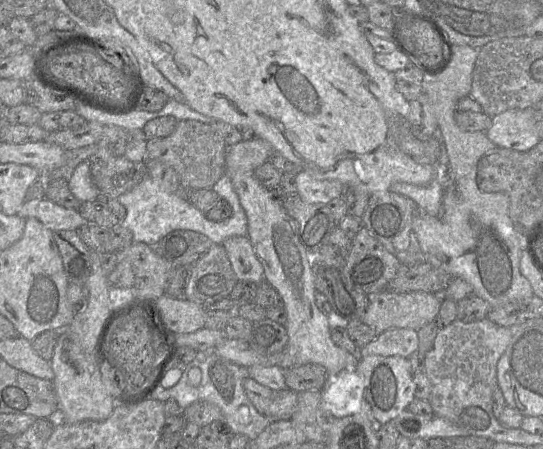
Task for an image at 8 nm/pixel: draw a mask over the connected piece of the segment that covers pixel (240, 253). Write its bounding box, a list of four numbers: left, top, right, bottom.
[222,236,264,285]

